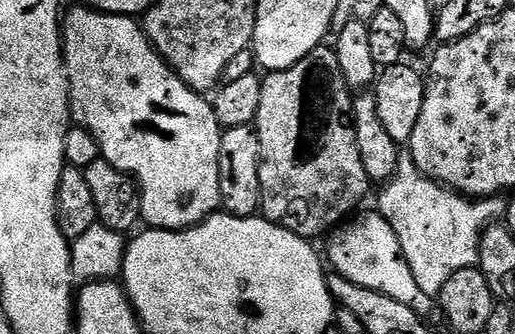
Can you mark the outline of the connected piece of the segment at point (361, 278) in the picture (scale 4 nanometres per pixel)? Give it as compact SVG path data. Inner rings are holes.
M372 211L366 216L354 215L348 222L342 223L328 233L330 260L328 263L331 268L333 263L332 271L338 276L347 278L355 286L378 292L387 298L395 298L395 302L403 302L403 306L411 306L415 314L426 318L432 318L433 315L436 317L439 312L438 301L423 294L423 286L415 282L415 274L403 254L399 234L391 230L391 222L387 222L387 218L383 218L380 211Z

